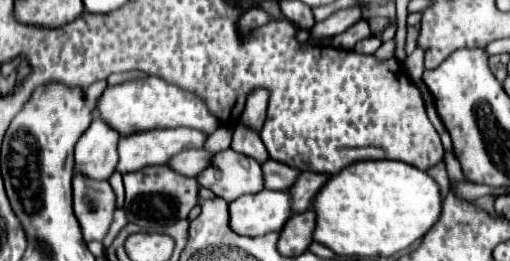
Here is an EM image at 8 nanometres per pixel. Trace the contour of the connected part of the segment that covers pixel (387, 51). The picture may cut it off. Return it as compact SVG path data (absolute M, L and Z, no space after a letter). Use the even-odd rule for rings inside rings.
M390 39L390 41L384 41L374 55L376 55L378 59L390 59L390 57L394 57L394 53L396 53L396 41Z

